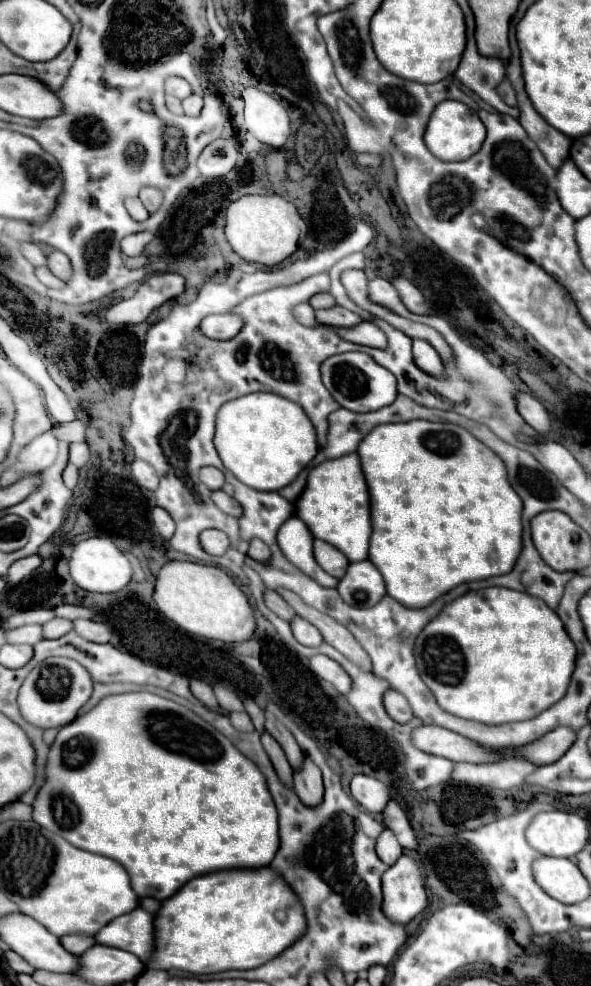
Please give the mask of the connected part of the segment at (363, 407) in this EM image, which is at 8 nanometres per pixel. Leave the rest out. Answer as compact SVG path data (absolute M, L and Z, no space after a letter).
M341 353L325 359L321 365L321 381L329 389L333 399L353 413L377 411L385 405L391 405L393 397L397 397L395 377L387 369L377 365L367 353Z

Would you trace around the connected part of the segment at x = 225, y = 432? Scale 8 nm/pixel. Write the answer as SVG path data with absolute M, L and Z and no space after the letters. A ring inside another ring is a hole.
M249 393L223 403L217 411L213 443L223 465L257 491L279 491L317 455L315 429L309 417L297 403L275 393Z

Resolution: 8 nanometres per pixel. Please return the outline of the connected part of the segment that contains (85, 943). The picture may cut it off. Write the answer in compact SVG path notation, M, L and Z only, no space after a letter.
M65 935L65 937L61 937L61 945L73 955L81 955L81 953L85 953L85 949L93 947L95 941L89 935Z

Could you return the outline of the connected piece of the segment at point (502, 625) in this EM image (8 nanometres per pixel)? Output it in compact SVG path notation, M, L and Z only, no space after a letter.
M505 587L469 591L445 605L419 633L413 649L417 671L423 683L433 691L441 709L485 725L527 721L557 703L569 685L575 653L575 645L553 609L537 601L537 597Z

